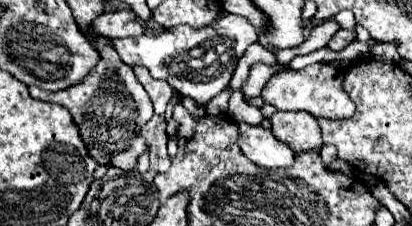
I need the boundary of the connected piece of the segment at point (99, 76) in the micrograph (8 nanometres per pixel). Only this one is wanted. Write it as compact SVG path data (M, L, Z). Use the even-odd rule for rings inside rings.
M107 38L95 40L93 46L99 50L103 60L85 82L55 94L45 92L38 86L30 86L29 93L35 100L55 102L71 112L75 124L79 126L81 138L89 148L89 154L97 158L99 164L111 162L117 168L133 170L137 166L137 158L145 150L145 140L141 138L139 130L153 116L153 104L145 94L145 88L135 80L133 68L121 62L115 50L107 44Z

